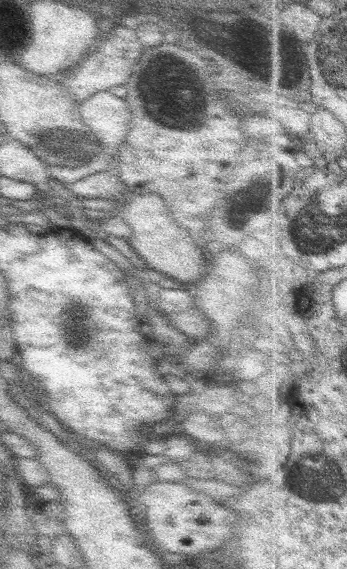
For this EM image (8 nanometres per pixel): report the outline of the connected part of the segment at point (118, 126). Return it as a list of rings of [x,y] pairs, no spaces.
[[[101,90],[84,100],[80,110],[84,122],[98,137],[105,153],[117,150],[119,144],[124,142],[124,134],[131,129],[128,102],[112,94],[112,90]]]

